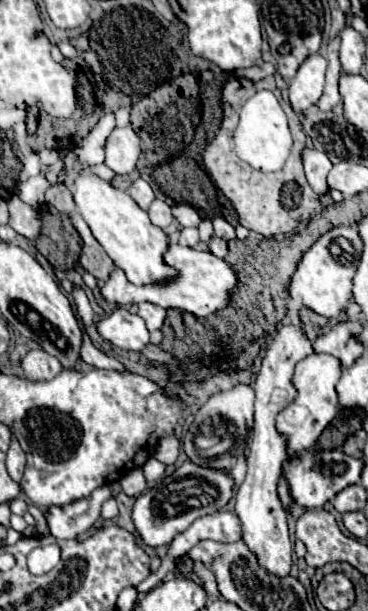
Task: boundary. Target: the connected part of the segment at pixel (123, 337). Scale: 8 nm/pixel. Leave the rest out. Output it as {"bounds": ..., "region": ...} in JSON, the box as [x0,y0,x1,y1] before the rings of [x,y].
{"bounds":[98,307,150,351],"region":[[[120,307],[110,317],[100,319],[98,333],[120,349],[142,351],[150,345],[150,331],[146,329],[146,323],[138,315],[132,315],[126,307]]]}

